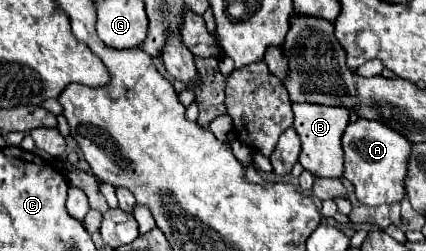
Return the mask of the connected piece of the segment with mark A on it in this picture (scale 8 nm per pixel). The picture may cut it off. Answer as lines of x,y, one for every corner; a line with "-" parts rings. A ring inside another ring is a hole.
360,117
346,125
342,135
342,149
346,167
344,177
354,185
358,201
362,201
364,205
390,205
404,199
406,155
410,155
410,143
402,139
402,135
390,131
390,127
378,121

